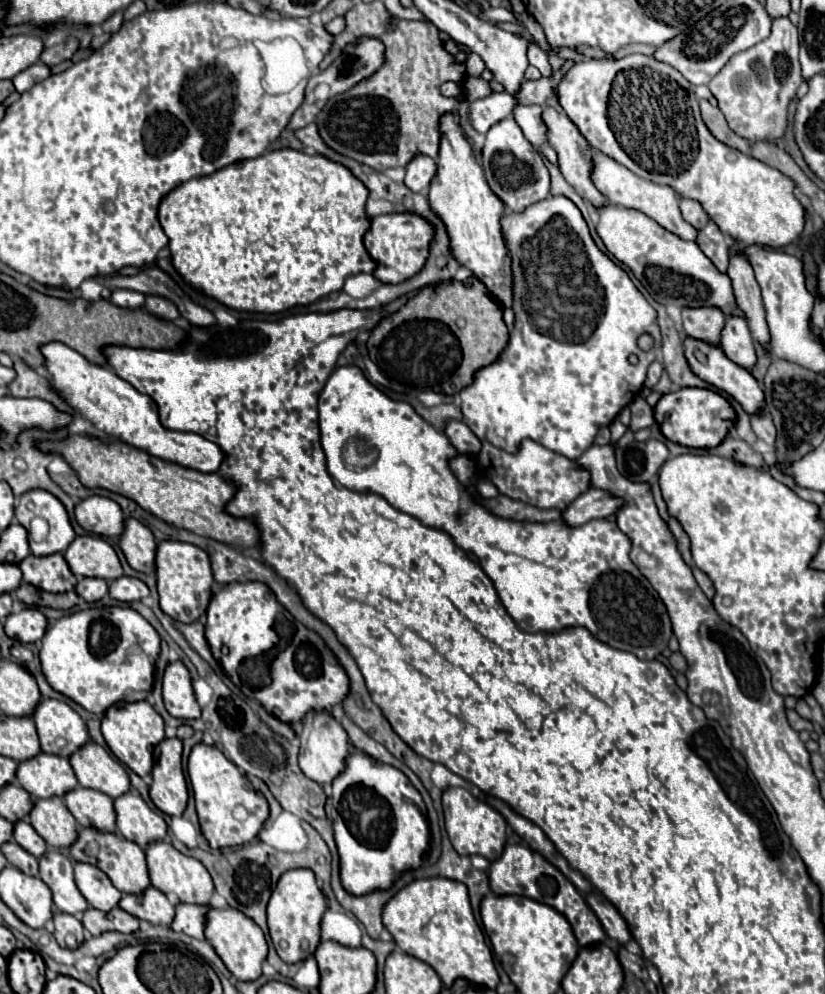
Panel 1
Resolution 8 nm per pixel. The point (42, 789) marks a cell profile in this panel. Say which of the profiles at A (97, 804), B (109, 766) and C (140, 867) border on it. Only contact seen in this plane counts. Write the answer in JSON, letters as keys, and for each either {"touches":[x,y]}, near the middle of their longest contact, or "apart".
{"A":{"touches":[69,790]},"B":{"touches":[72,770]},"C":"apart"}

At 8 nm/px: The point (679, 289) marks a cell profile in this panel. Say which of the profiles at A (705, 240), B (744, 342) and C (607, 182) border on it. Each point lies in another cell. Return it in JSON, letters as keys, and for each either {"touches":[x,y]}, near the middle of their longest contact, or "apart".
{"A":{"touches":[709,259]},"B":{"touches":[734,313]},"C":{"touches":[653,219]}}

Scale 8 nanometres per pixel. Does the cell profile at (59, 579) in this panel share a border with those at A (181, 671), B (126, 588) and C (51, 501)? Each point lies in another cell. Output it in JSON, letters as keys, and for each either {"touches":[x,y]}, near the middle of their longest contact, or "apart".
{"A":"apart","B":"apart","C":{"touches":[47,554]}}

